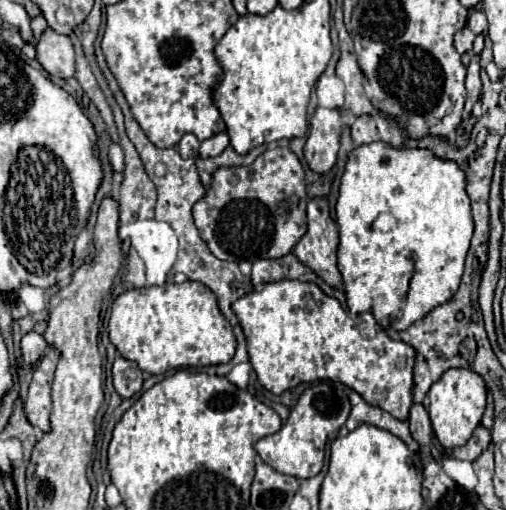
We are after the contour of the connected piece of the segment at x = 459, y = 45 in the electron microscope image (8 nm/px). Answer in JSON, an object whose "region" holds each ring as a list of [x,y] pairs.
{"region":[[[462,28],[460,32],[456,32],[454,36],[454,48],[458,54],[464,54],[464,52],[470,52],[472,50],[472,44],[474,44],[474,34],[470,32],[470,28]]]}

